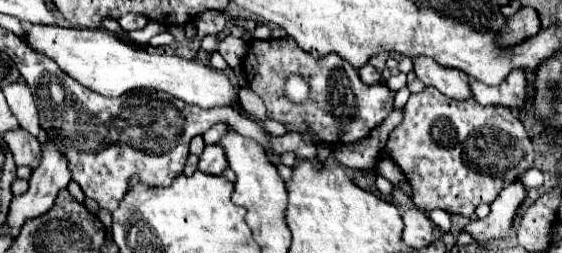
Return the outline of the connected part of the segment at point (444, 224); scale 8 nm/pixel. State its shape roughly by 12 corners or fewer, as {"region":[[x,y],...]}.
{"region":[[432,210],[430,220],[444,232],[450,230],[450,214]]}

